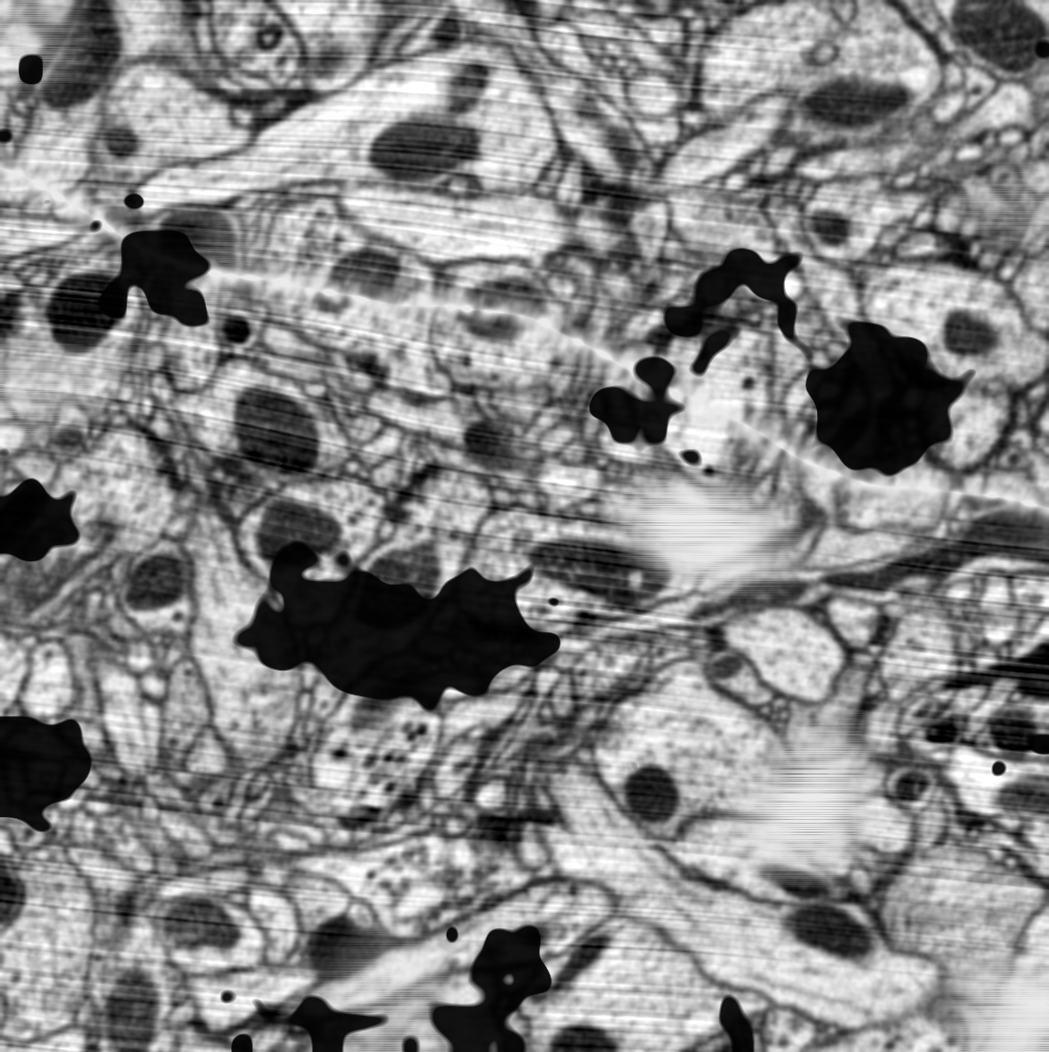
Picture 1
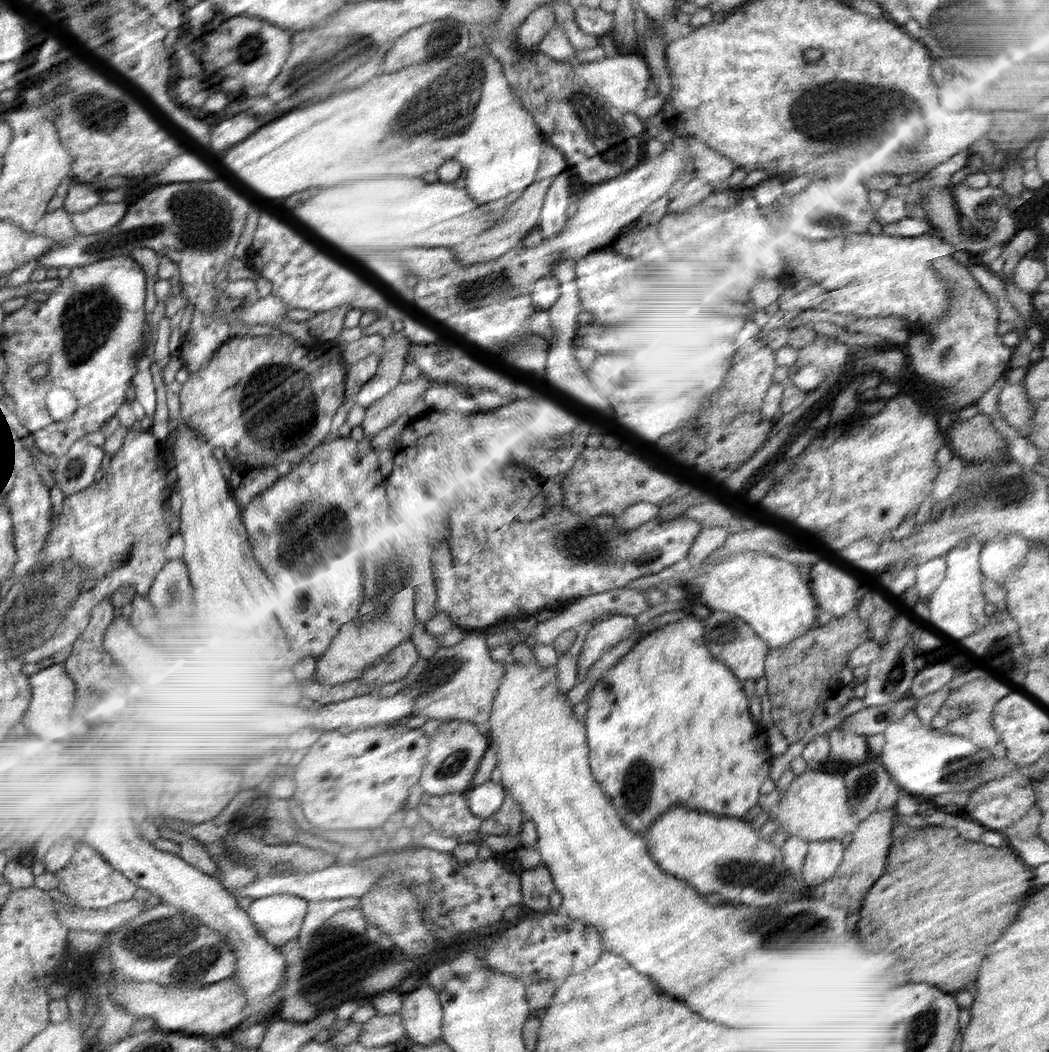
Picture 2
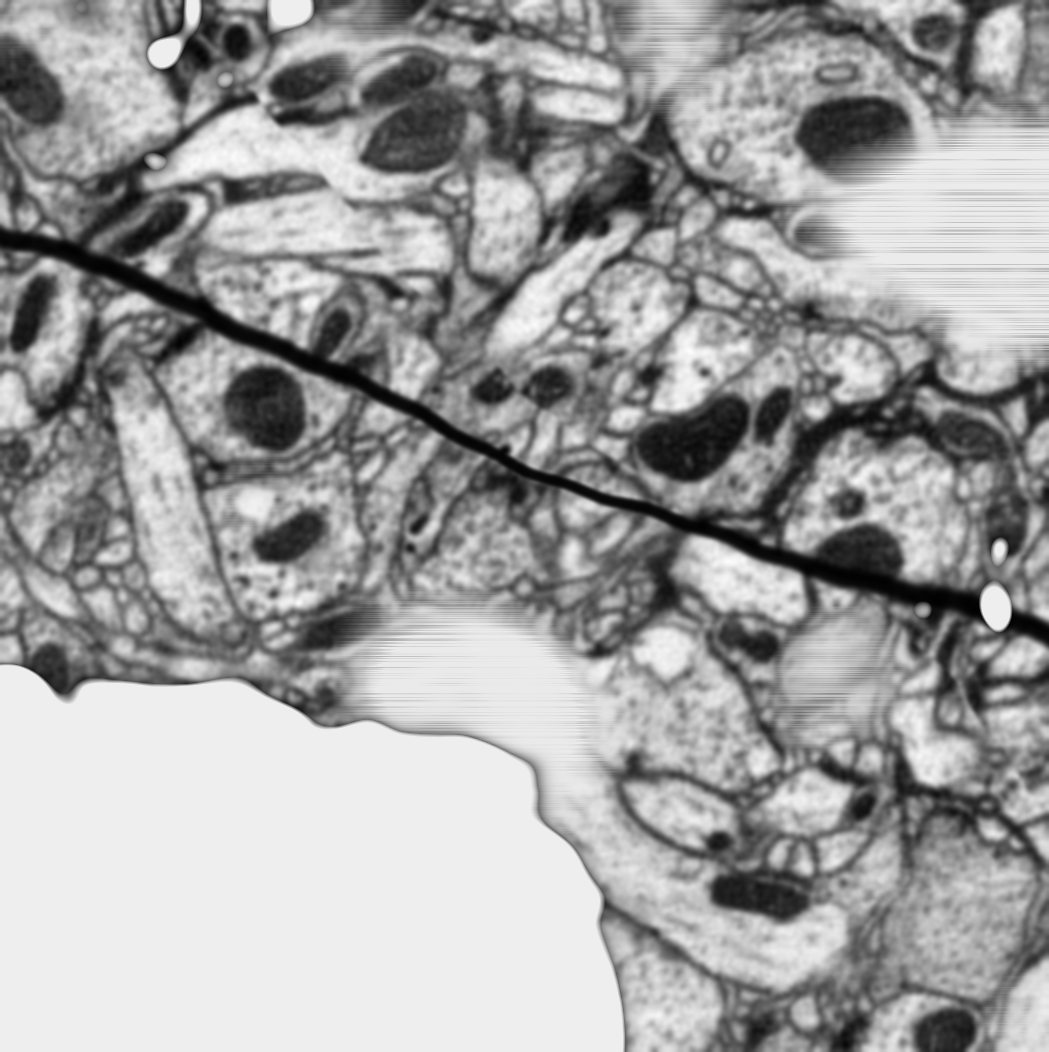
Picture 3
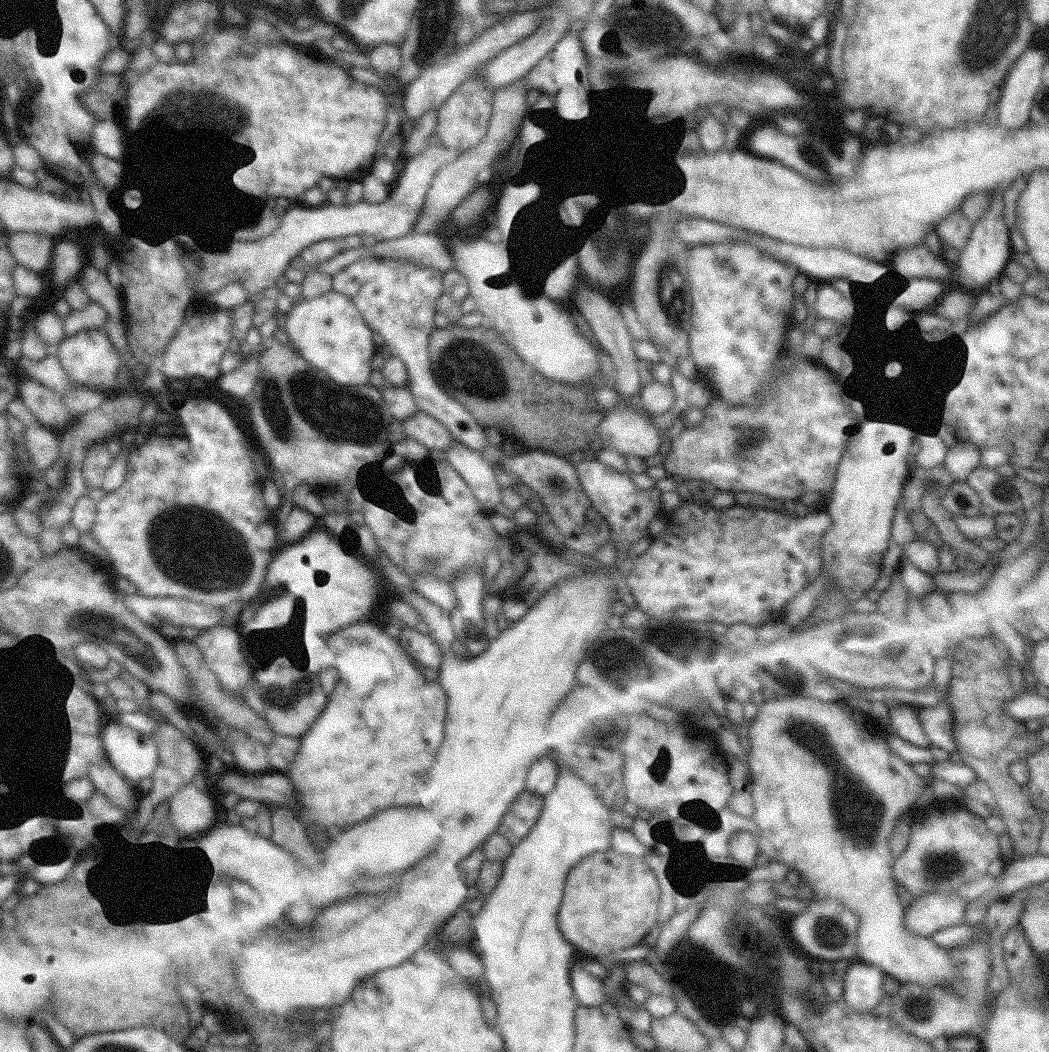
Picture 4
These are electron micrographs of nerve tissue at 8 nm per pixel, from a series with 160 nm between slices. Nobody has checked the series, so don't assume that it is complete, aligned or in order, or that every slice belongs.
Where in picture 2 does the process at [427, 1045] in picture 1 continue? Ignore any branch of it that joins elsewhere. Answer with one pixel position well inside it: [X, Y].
[420, 1013]

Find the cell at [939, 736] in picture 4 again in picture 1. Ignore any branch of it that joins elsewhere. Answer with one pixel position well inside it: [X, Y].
[89, 741]

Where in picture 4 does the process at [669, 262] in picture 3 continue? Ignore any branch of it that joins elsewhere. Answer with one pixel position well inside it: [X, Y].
[259, 265]

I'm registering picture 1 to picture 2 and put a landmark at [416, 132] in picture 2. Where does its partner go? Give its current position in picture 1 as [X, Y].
[421, 132]

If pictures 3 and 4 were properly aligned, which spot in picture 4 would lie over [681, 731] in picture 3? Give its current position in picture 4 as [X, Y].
[354, 784]

